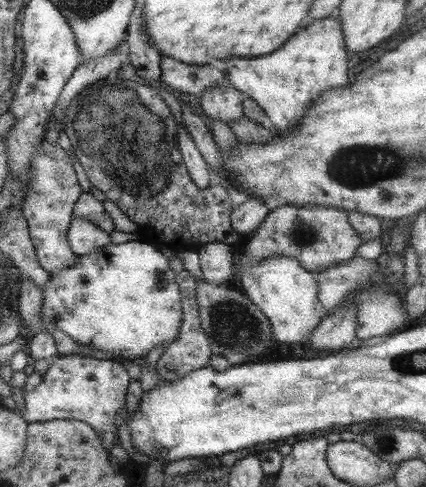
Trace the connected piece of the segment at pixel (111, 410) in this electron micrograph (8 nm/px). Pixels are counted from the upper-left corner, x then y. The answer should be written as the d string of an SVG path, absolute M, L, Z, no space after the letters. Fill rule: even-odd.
M71 354L57 357L44 374L41 383L24 395L23 412L19 414L27 423L47 423L55 420L81 420L89 424L100 436L107 450L117 443L117 428L126 408L129 378L125 366L111 359L92 358Z

